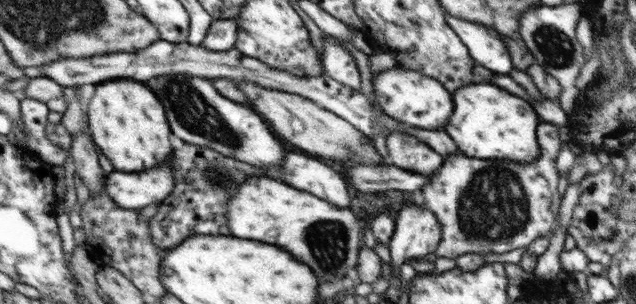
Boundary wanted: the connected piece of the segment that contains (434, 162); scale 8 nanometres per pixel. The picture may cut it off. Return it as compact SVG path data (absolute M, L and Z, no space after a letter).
M393 131L386 136L386 145L391 162L399 168L429 176L443 164L443 158L415 135Z

